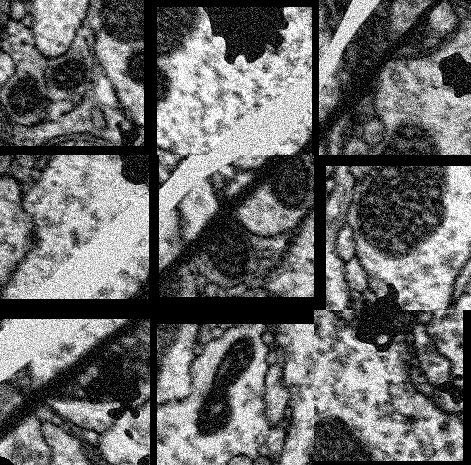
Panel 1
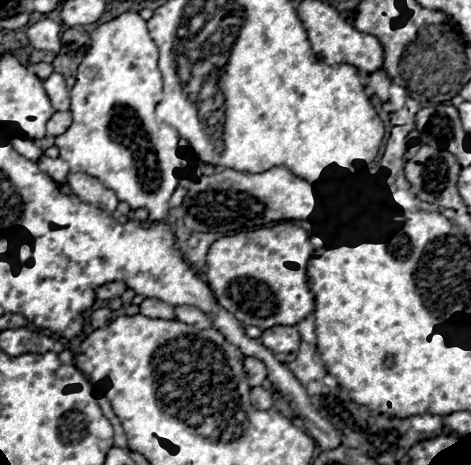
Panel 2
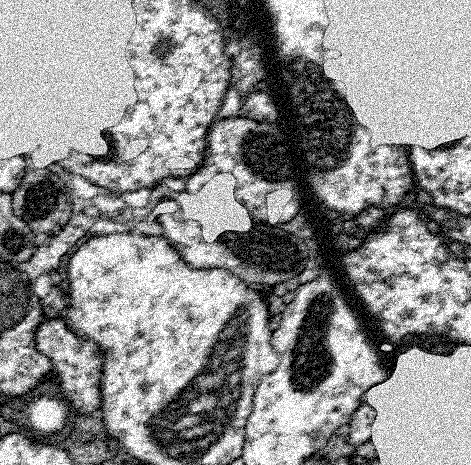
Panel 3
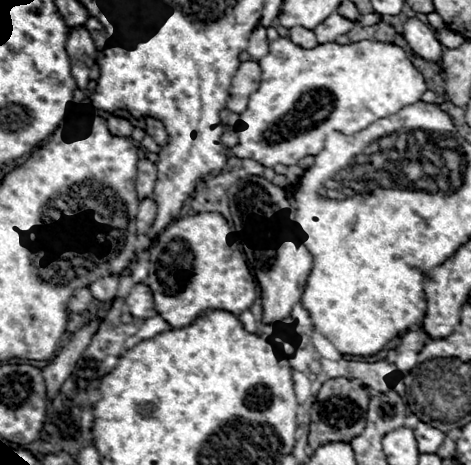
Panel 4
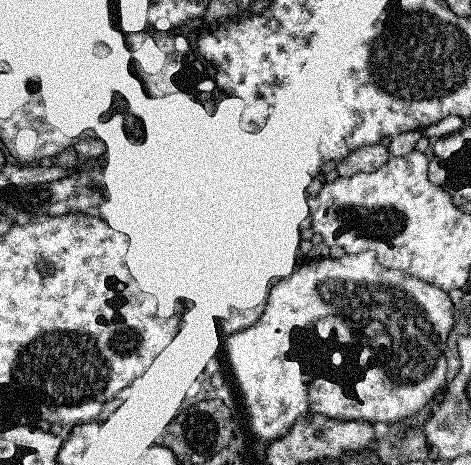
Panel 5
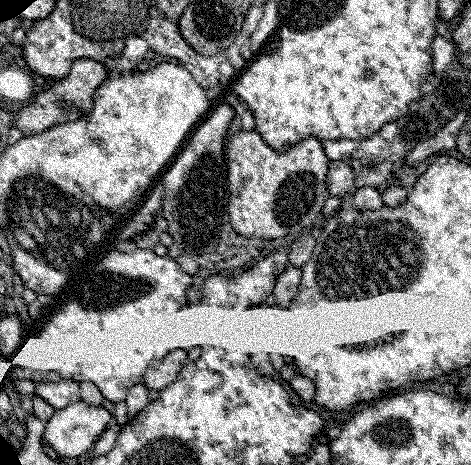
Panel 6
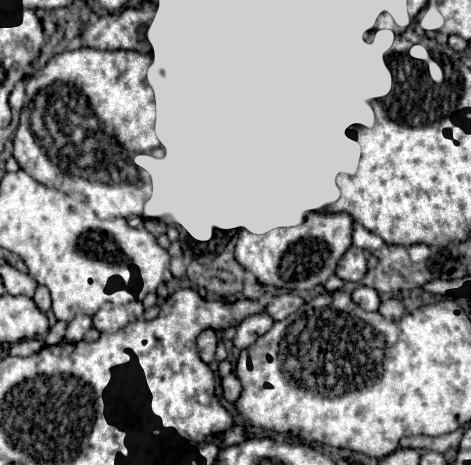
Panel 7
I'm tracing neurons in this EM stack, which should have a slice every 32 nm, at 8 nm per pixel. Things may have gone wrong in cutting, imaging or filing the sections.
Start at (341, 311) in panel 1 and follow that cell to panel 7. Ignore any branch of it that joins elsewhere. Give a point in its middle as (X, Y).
(207, 343)

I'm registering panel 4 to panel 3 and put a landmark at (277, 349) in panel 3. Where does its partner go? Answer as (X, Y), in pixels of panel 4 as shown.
(322, 141)

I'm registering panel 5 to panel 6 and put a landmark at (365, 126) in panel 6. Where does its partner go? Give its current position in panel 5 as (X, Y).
(77, 224)

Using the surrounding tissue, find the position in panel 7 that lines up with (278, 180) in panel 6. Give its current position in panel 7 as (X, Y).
(297, 234)

